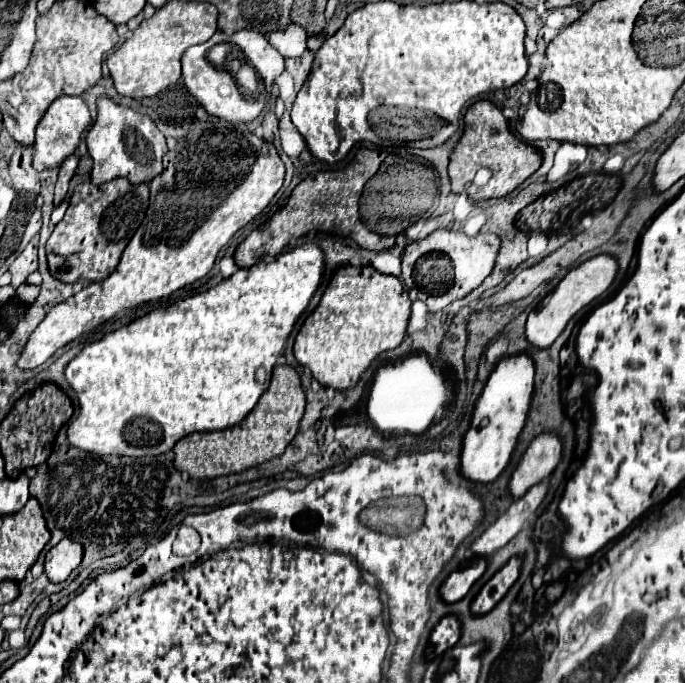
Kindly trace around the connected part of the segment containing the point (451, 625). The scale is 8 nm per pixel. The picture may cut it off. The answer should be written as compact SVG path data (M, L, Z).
M455 615L443 617L435 625L435 629L431 631L431 637L429 637L429 643L433 647L433 655L441 655L443 651L451 649L459 641L459 635L461 635L461 625L455 619Z

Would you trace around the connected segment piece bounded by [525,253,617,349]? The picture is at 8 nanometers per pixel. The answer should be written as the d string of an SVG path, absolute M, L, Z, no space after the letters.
M595 255L593 259L587 259L585 263L581 263L579 267L571 269L555 287L553 293L549 293L527 317L525 323L525 339L529 345L537 347L537 349L549 349L553 345L553 341L563 333L565 325L569 323L569 319L583 309L585 305L589 305L595 297L599 297L615 279L617 275L617 261L611 255Z

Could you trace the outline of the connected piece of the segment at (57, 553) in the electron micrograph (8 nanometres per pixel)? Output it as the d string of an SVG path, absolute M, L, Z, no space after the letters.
M63 539L55 547L51 547L45 555L45 575L53 583L65 581L71 571L81 563L83 547L77 541Z

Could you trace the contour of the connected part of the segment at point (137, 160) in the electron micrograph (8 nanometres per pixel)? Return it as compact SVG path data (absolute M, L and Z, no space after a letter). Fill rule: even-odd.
M111 97L97 99L97 117L87 131L87 147L93 157L91 181L101 185L105 181L127 177L131 183L143 183L161 173L161 159L167 153L165 137L151 117L133 111L127 105L115 103Z

